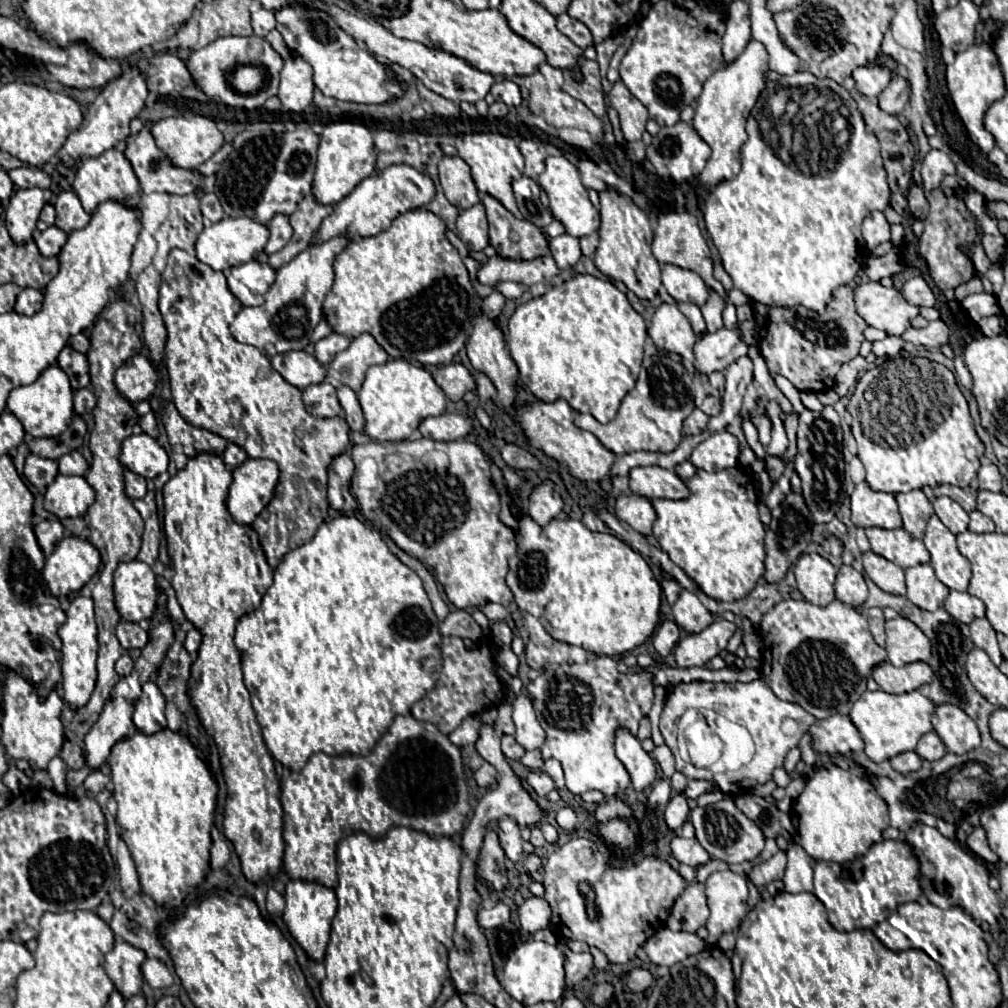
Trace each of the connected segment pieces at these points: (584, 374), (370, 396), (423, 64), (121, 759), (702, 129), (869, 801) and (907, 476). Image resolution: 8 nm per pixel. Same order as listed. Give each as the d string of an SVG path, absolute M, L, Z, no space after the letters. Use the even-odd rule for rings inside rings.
M577 274L571 280L553 286L547 294L517 306L509 318L507 346L519 368L523 386L535 398L545 402L565 398L573 410L587 412L605 424L615 418L623 396L637 382L645 340L647 326L643 316L633 310L627 296L611 280L603 280L591 274Z
M391 358L385 364L371 366L357 394L363 408L365 426L363 434L377 442L403 442L407 440L427 416L439 416L445 412L445 394L435 384L431 374L419 366L413 366L401 358Z
M327 4L327 10L329 14L337 20L337 24L349 34L353 36L355 40L359 42L365 42L369 52L375 54L379 60L389 60L389 62L397 62L405 68L409 68L429 90L441 94L443 98L451 100L451 102L477 102L481 98L485 98L485 94L489 92L491 84L495 82L495 78L487 72L481 72L477 70L475 66L471 66L467 60L455 56L455 54L449 54L443 58L443 50L441 48L427 48L419 42L411 42L411 40L403 40L403 38L397 38L393 36L387 28L383 28L379 22L369 22L337 4ZM445 84L445 86L443 86Z
M161 730L153 736L135 732L135 736L117 742L109 756L111 780L117 800L117 824L121 826L121 838L127 844L143 892L151 896L159 906L177 908L185 896L195 890L209 872L209 848L211 826L215 816L218 787L208 764L197 756L195 746L181 734Z
M751 40L745 52L735 62L731 62L729 66L721 66L721 70L713 72L703 82L703 92L697 98L691 126L711 146L713 152L707 160L705 170L689 180L691 186L715 186L719 184L719 180L731 180L731 176L739 172L739 148L747 142L745 120L753 104L757 102L761 90L765 88L765 72L769 70L767 60L769 56L763 44Z
M839 766L819 768L791 808L791 821L797 836L795 842L815 860L849 862L865 854L875 842L881 842L881 832L889 826L889 810L875 786Z
M887 360L887 364L863 372L847 404L847 410L853 416L851 430L857 440L857 454L867 470L867 484L873 490L897 494L925 486L933 488L935 484L953 484L967 488L977 478L979 458L985 452L985 446L975 432L965 396L961 394L953 372L943 364L931 360L931 378L925 374L929 372L911 366L909 370L903 370L895 360Z

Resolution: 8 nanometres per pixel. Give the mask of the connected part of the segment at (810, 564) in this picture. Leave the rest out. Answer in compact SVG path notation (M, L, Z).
M803 554L793 574L797 578L797 590L805 596L807 602L815 606L827 606L835 600L833 584L837 576L837 568L819 554Z

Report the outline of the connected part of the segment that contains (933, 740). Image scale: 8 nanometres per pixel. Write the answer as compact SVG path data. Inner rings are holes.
M927 732L919 738L915 752L925 760L941 760L945 756L945 746L937 736L937 732Z

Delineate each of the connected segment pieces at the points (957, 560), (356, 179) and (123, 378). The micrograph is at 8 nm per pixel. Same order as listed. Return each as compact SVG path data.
M935 514L927 522L923 542L931 554L929 564L933 566L937 578L947 588L965 590L971 578L971 564L967 564L967 558L957 550L955 534L951 534Z
M333 122L323 128L319 142L319 156L313 178L313 196L319 204L337 204L343 200L361 180L375 172L375 146L373 134L363 124L353 122Z
M133 356L115 372L115 386L131 404L147 400L155 392L157 380L157 370L145 356Z

